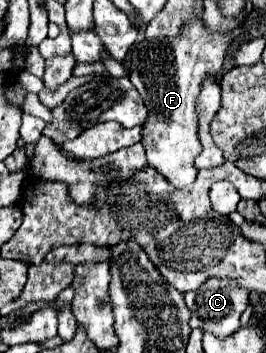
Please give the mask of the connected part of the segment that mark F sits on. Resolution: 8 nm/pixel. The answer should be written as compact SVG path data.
M190 18L180 38L144 40L136 44L130 54L130 82L136 86L148 108L148 120L142 132L148 164L176 188L192 184L198 174L194 158L202 152L196 124L196 98L200 94L200 84L206 76L220 78L226 50L242 30L244 28L240 26L230 36L224 36L220 32L208 32L202 18Z

